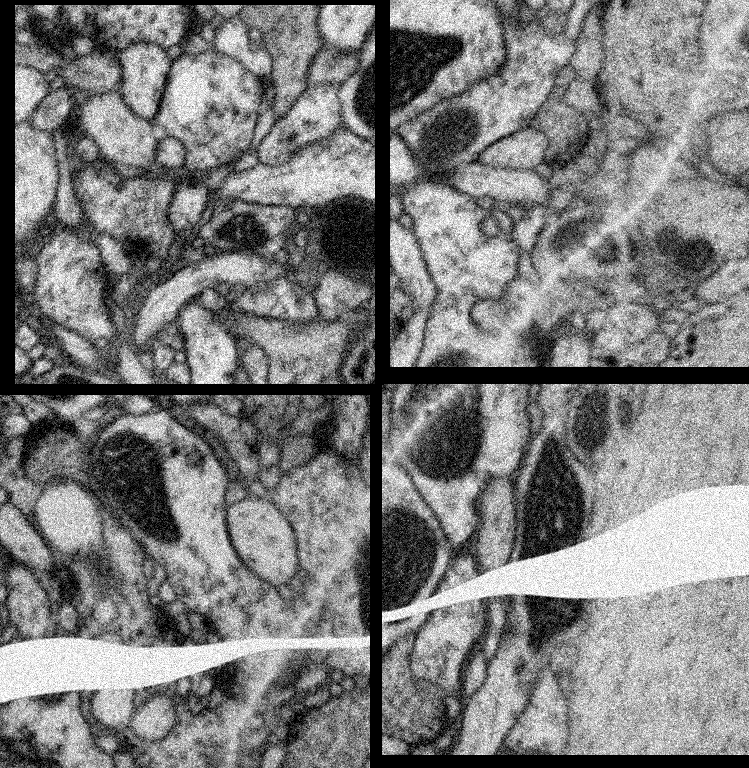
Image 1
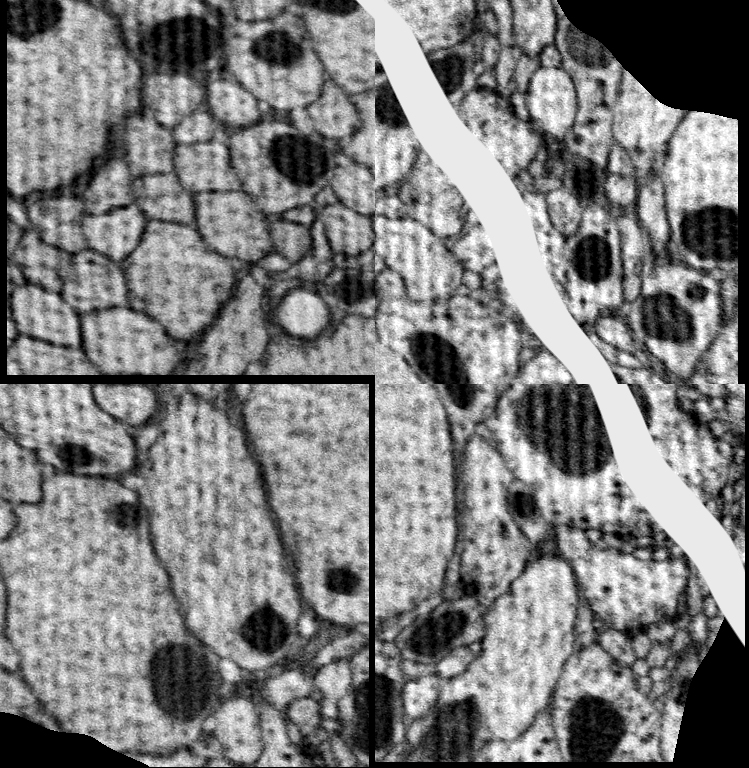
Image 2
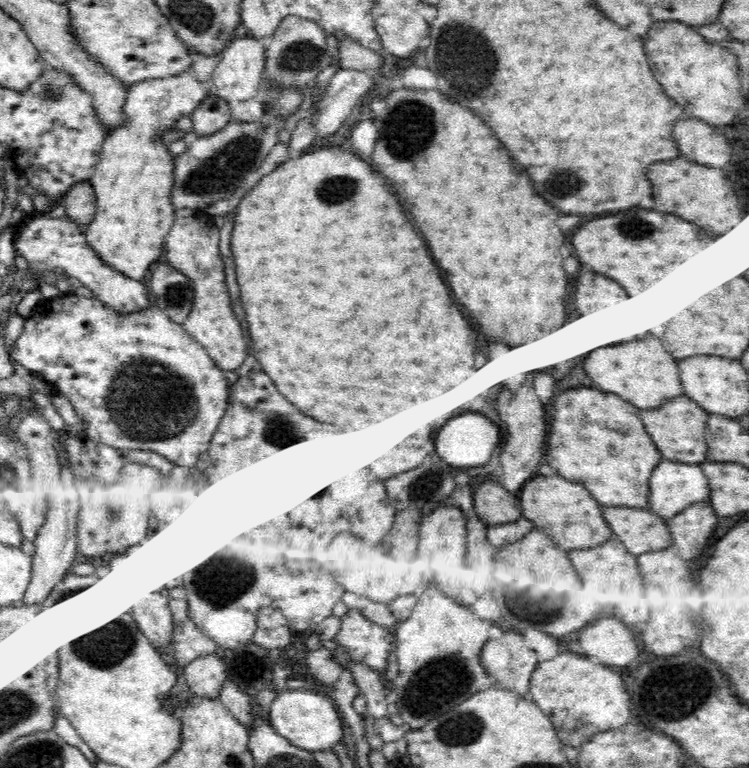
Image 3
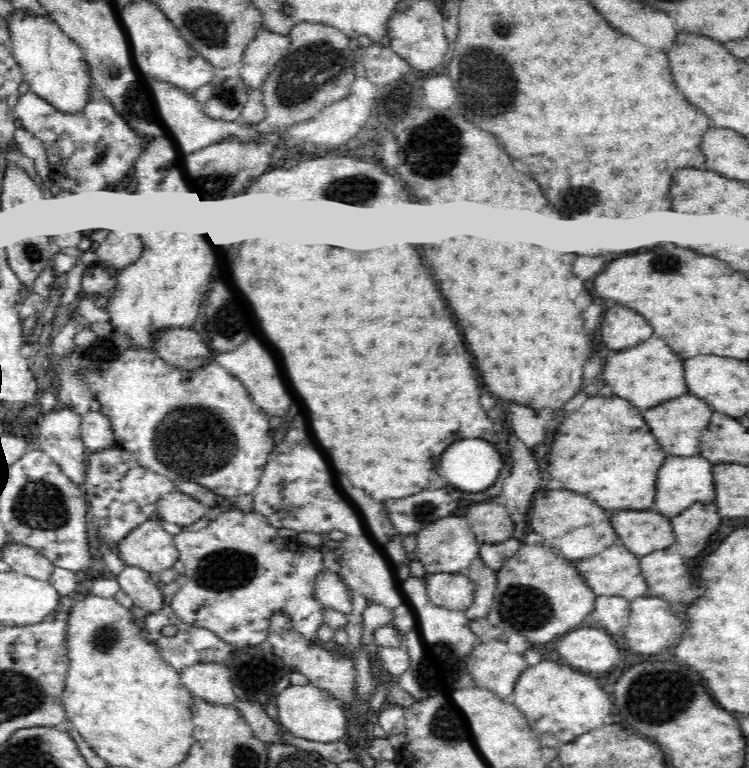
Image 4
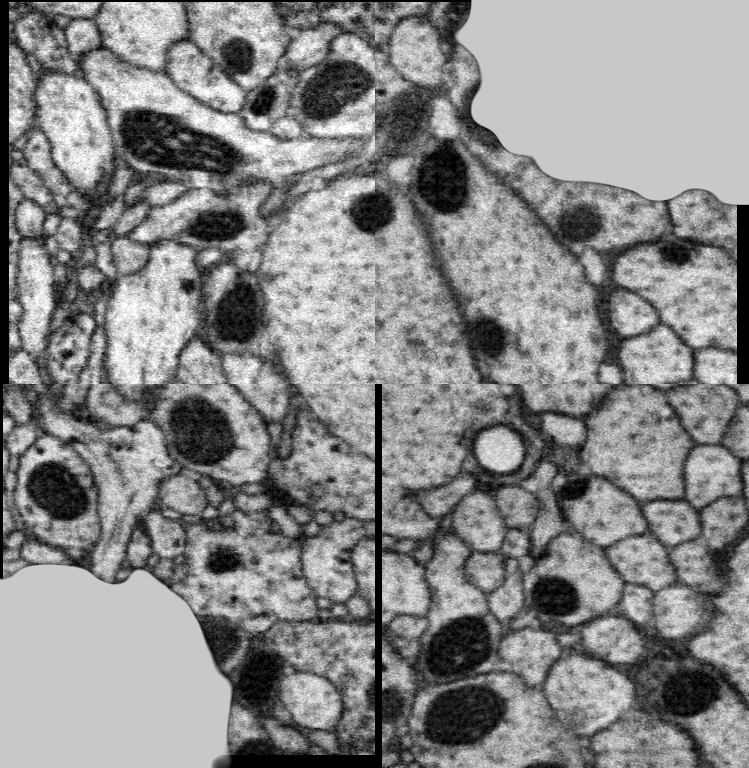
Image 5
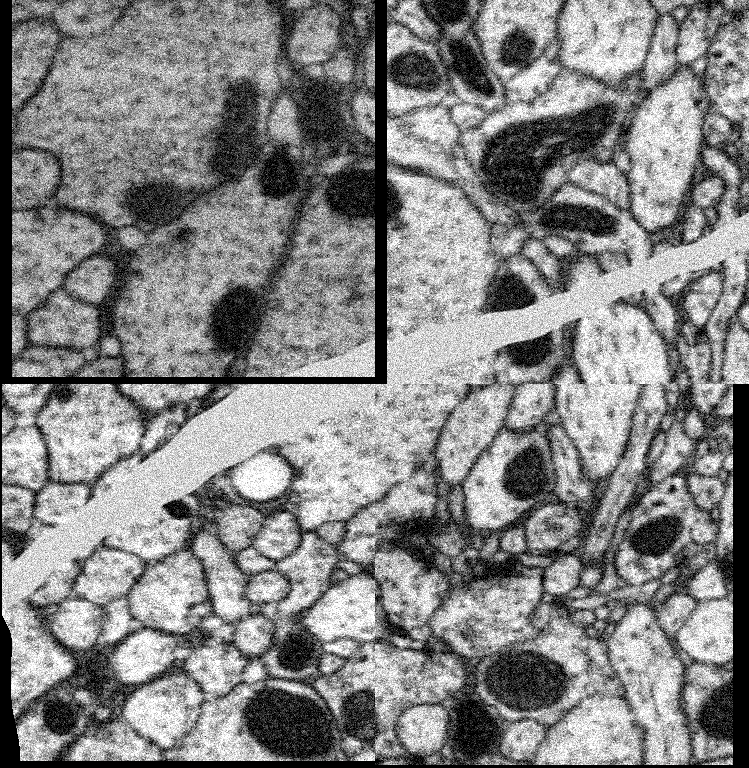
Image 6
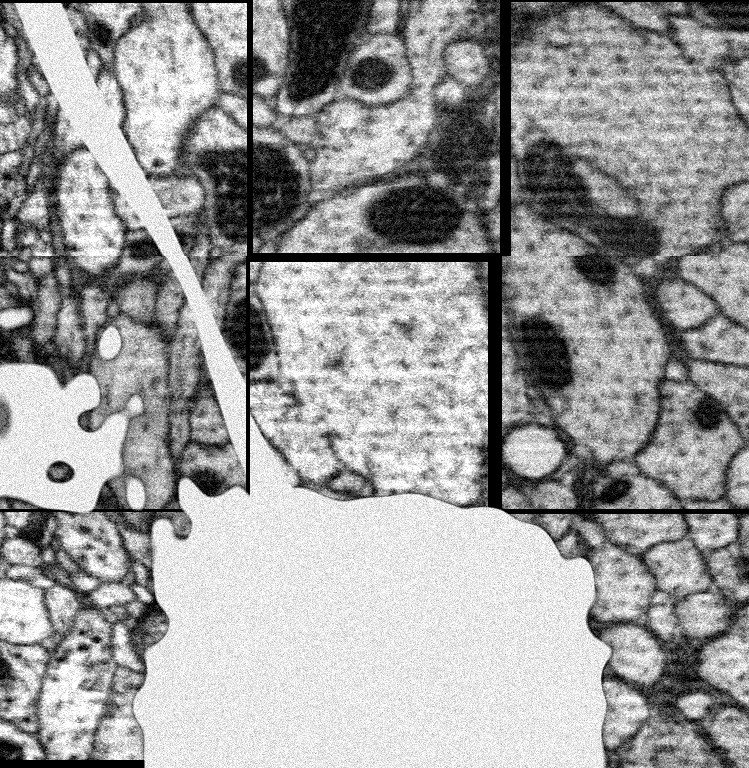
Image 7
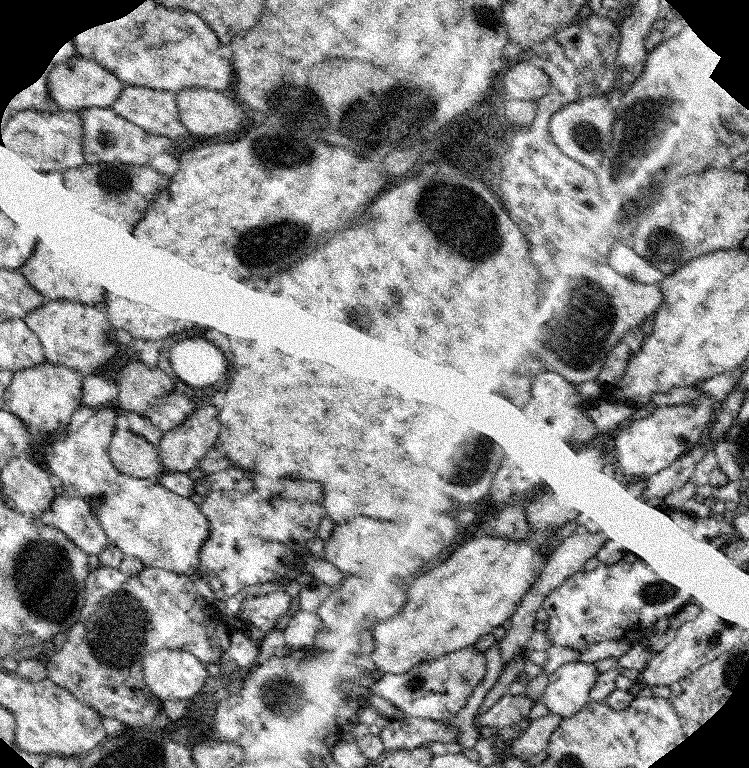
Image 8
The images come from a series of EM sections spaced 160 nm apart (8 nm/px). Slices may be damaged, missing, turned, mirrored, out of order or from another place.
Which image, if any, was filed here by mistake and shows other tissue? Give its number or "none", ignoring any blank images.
1

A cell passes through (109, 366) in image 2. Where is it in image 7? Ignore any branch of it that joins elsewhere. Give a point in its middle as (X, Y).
(718, 342)

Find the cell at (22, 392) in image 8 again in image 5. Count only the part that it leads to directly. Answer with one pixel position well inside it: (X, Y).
(572, 584)

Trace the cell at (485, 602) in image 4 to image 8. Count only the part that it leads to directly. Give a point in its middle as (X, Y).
(76, 518)

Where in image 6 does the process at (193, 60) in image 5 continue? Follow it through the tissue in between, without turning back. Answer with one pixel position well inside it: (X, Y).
(534, 79)

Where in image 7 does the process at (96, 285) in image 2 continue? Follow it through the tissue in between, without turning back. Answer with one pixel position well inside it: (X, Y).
(745, 392)

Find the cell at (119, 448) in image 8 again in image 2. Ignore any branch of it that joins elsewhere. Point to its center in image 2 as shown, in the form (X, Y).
(356, 187)

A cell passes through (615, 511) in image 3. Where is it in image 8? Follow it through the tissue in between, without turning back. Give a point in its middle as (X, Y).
(12, 296)

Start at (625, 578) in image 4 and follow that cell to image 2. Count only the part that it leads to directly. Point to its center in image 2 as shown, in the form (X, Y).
(206, 167)

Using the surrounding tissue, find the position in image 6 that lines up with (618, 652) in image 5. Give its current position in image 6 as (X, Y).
(146, 660)

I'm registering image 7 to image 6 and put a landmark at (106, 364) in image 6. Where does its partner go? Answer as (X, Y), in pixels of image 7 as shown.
(662, 383)

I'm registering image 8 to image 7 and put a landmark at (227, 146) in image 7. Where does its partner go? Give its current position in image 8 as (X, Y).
(648, 303)

